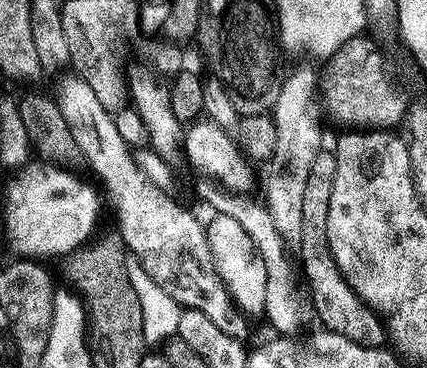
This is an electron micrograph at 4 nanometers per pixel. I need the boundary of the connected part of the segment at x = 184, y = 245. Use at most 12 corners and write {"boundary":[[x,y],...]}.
{"boundary":[[89,79],[60,114],[116,232],[179,306],[245,337],[203,221],[132,159]]}

